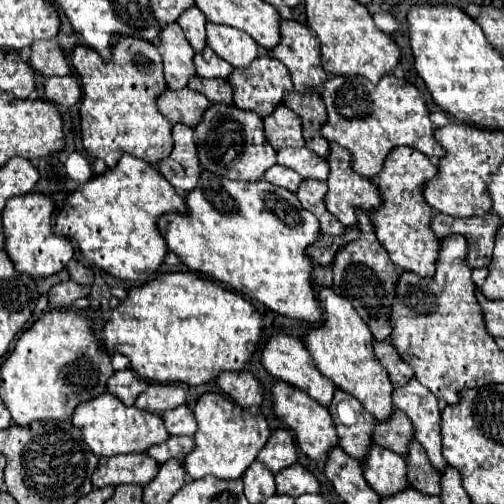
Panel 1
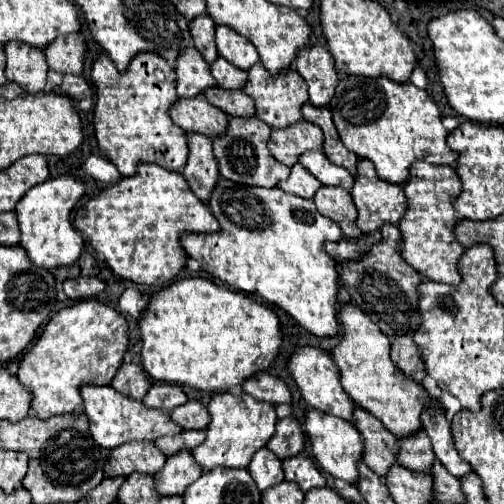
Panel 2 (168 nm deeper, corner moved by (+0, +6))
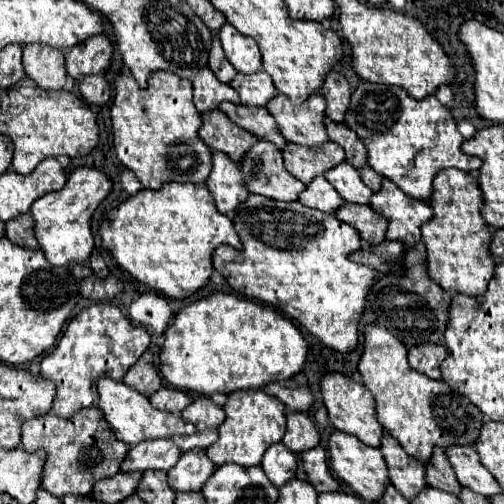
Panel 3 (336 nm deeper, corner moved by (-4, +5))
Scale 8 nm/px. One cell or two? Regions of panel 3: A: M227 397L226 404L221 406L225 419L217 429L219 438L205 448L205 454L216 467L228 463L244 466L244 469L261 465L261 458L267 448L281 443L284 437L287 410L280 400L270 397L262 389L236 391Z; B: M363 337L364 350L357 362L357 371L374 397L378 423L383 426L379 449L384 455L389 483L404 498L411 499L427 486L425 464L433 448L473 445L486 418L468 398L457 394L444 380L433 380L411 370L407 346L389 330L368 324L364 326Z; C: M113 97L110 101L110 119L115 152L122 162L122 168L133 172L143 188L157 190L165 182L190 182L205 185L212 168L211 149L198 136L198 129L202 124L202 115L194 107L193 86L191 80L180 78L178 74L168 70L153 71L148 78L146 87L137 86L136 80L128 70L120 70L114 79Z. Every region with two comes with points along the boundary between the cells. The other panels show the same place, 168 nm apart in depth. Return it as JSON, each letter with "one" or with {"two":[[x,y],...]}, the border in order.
{"A":"one","B":{"two":[[383,431],[386,430],[405,451],[424,464]]},"C":"one"}

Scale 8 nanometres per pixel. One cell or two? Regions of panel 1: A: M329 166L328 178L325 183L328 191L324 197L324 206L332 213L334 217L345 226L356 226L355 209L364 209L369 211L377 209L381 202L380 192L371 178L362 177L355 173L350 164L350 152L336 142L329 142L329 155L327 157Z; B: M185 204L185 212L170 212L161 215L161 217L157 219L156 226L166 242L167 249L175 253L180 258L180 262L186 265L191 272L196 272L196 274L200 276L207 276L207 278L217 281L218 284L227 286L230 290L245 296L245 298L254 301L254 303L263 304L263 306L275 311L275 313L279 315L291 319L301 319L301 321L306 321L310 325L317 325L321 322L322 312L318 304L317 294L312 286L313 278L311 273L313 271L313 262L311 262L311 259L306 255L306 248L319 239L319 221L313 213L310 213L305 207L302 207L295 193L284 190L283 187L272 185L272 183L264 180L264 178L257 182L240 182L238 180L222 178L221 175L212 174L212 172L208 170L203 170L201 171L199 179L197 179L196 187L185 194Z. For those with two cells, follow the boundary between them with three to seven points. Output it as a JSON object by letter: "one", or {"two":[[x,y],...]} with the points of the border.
{"A":"one","B":"one"}

